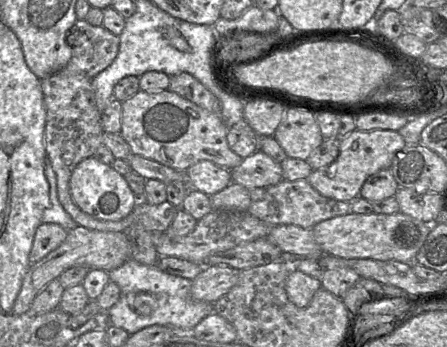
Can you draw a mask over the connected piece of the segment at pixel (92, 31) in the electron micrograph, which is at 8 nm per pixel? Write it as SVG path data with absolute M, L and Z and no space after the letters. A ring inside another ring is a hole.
M77 19L67 33L66 42L71 47L72 57L64 69L93 79L114 61L118 54L120 40L119 36L115 36L104 26L93 26L86 20Z

